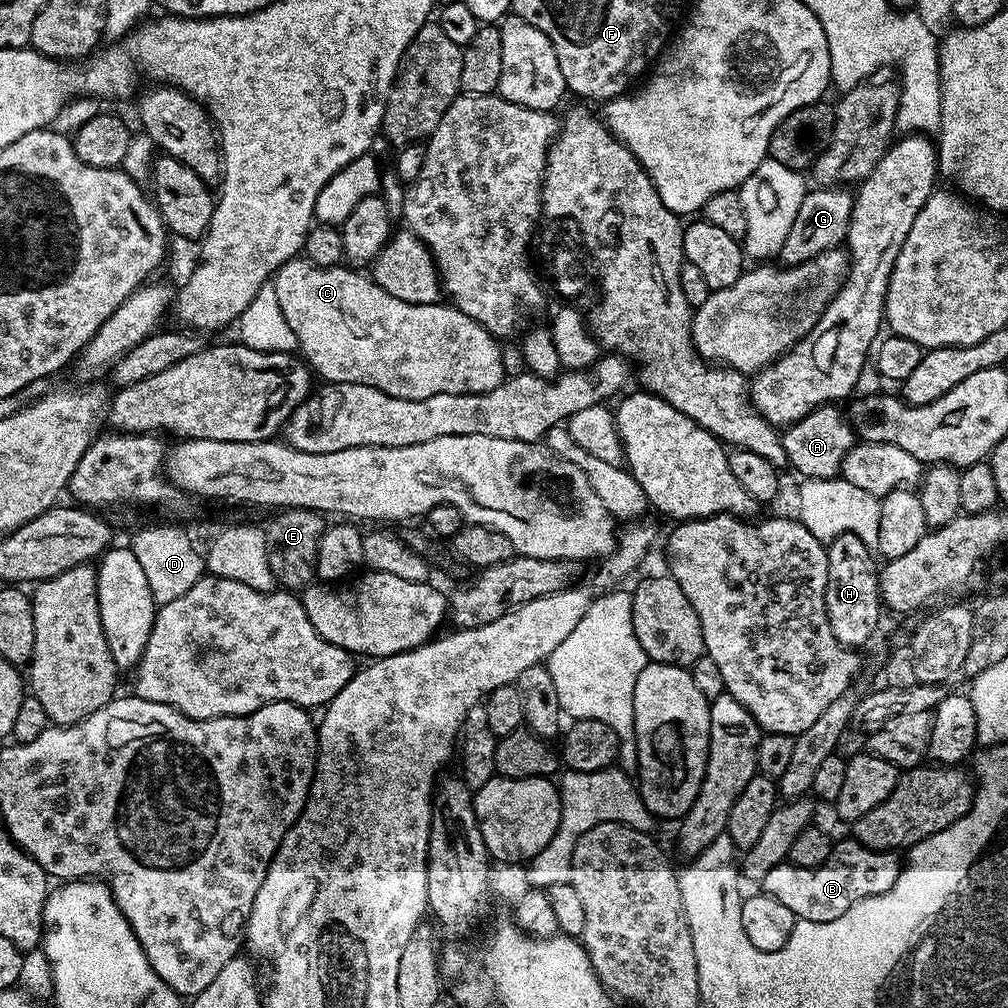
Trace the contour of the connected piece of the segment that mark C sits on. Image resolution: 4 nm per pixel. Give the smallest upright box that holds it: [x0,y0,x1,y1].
[274,258,506,400]

